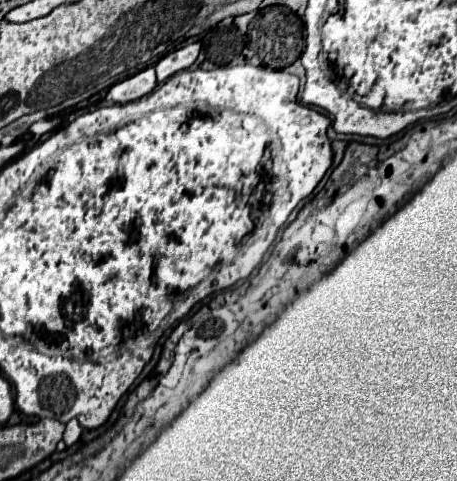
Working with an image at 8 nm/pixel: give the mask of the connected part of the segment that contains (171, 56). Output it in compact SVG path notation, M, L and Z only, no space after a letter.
M191 43L191 45L185 45L185 47L181 47L181 49L177 49L177 51L167 53L167 55L155 65L157 81L163 83L163 81L169 79L171 75L175 75L175 73L179 73L179 71L183 71L183 69L189 69L189 67L195 63L199 51L201 51L201 43Z

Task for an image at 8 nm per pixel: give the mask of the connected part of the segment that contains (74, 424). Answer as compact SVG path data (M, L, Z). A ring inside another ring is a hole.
M71 419L69 423L67 423L67 429L65 429L65 437L63 437L63 441L67 443L67 447L71 447L77 439L79 439L79 435L81 435L81 425L79 425L79 421L77 419Z

